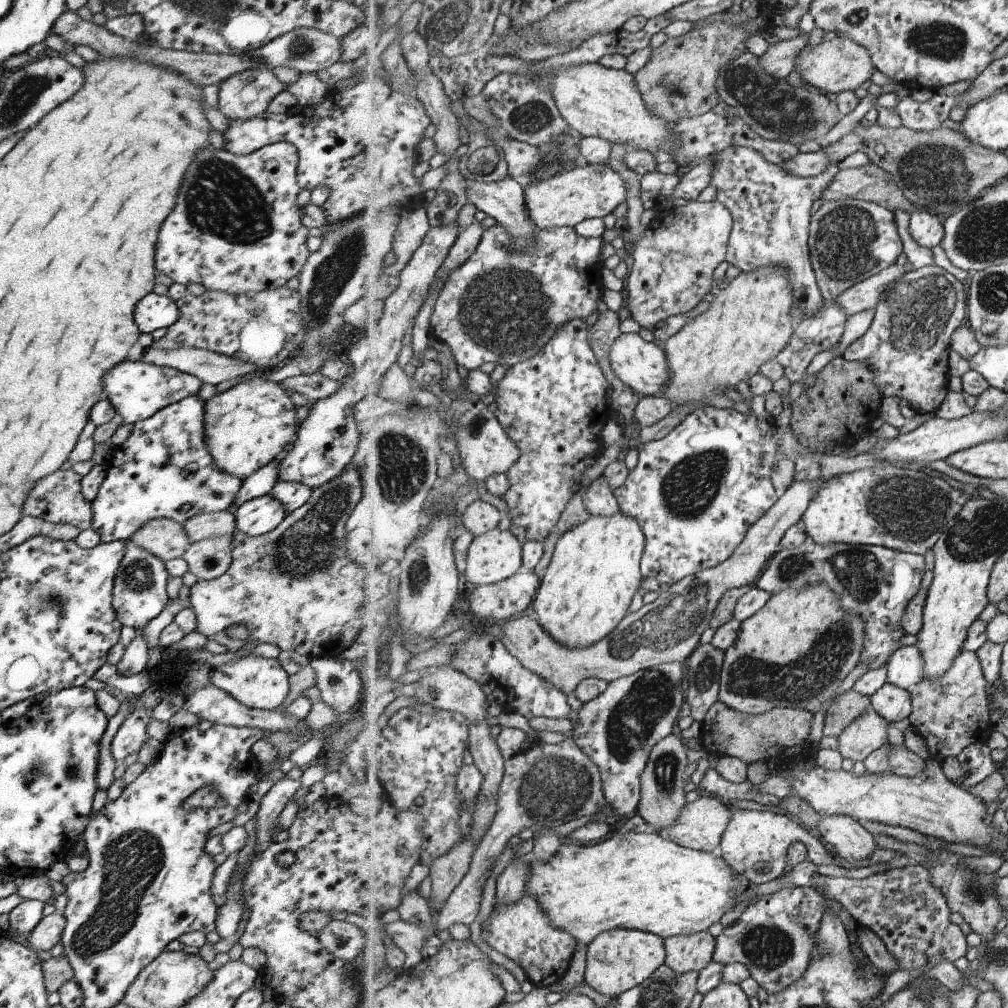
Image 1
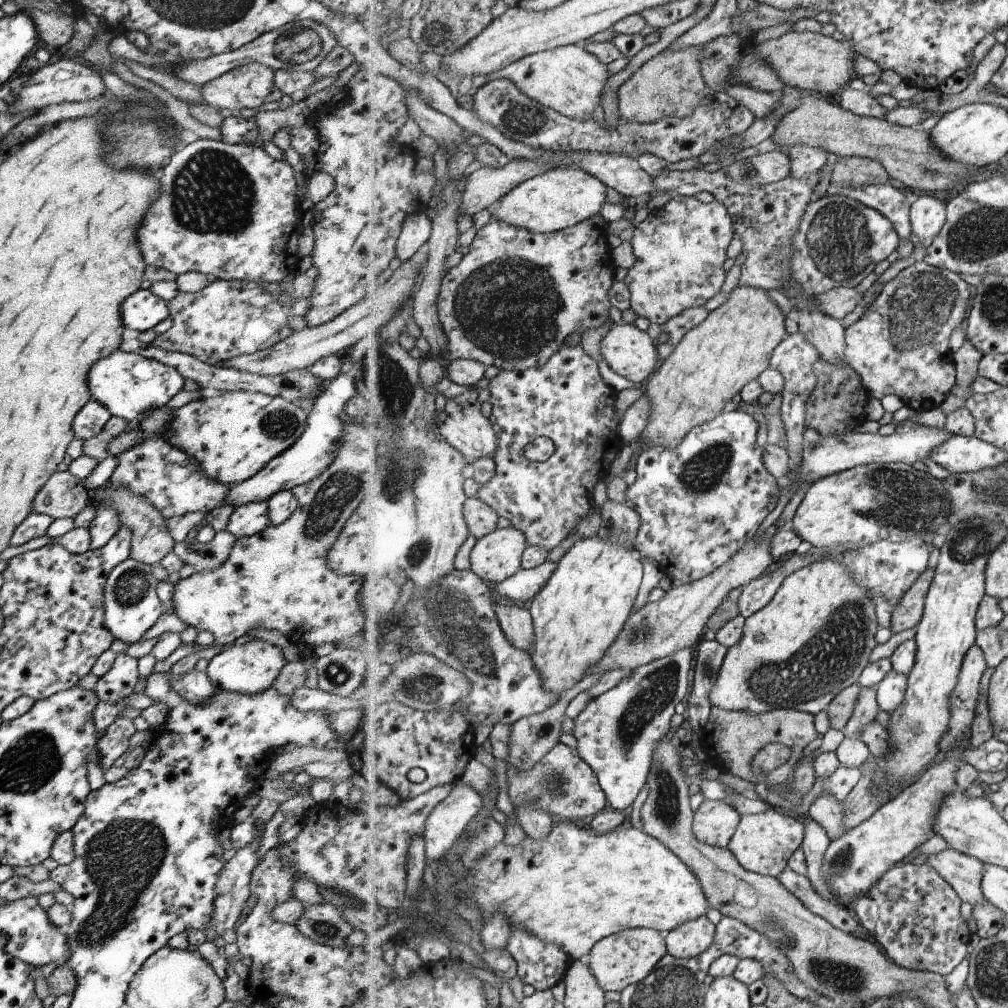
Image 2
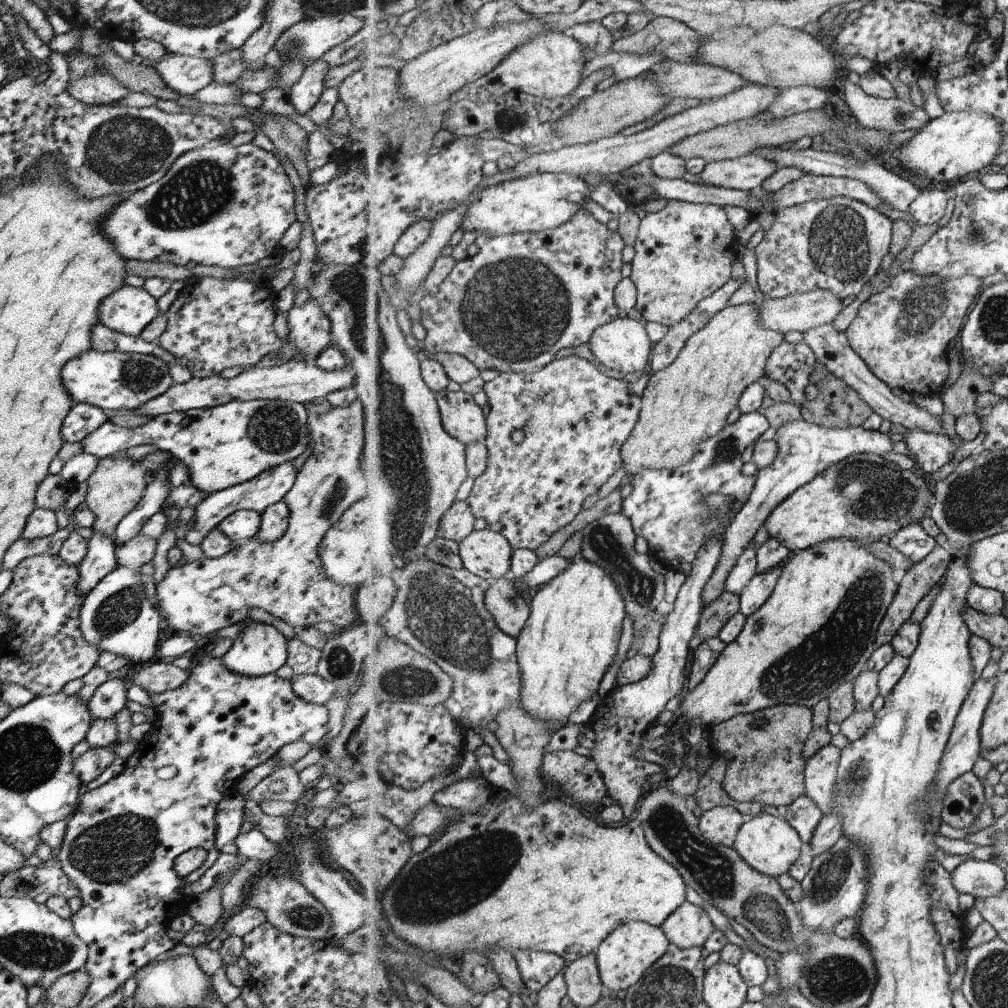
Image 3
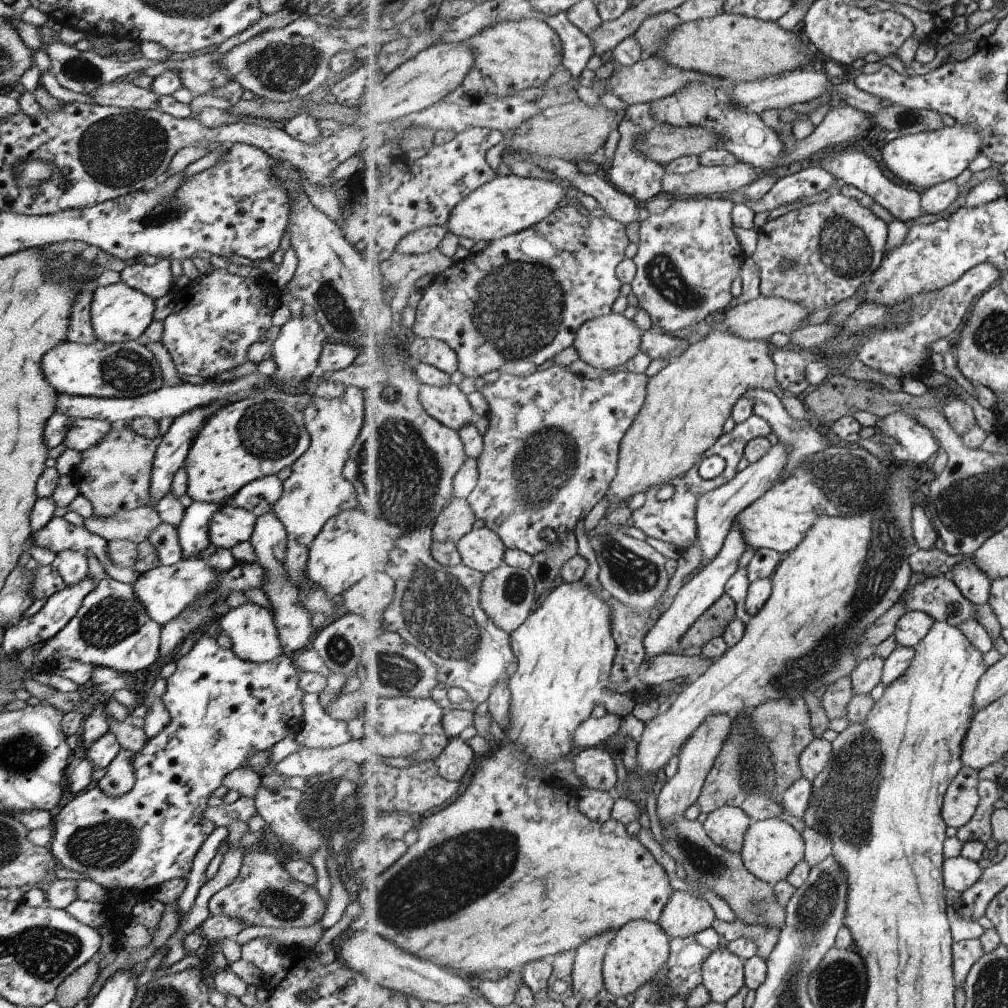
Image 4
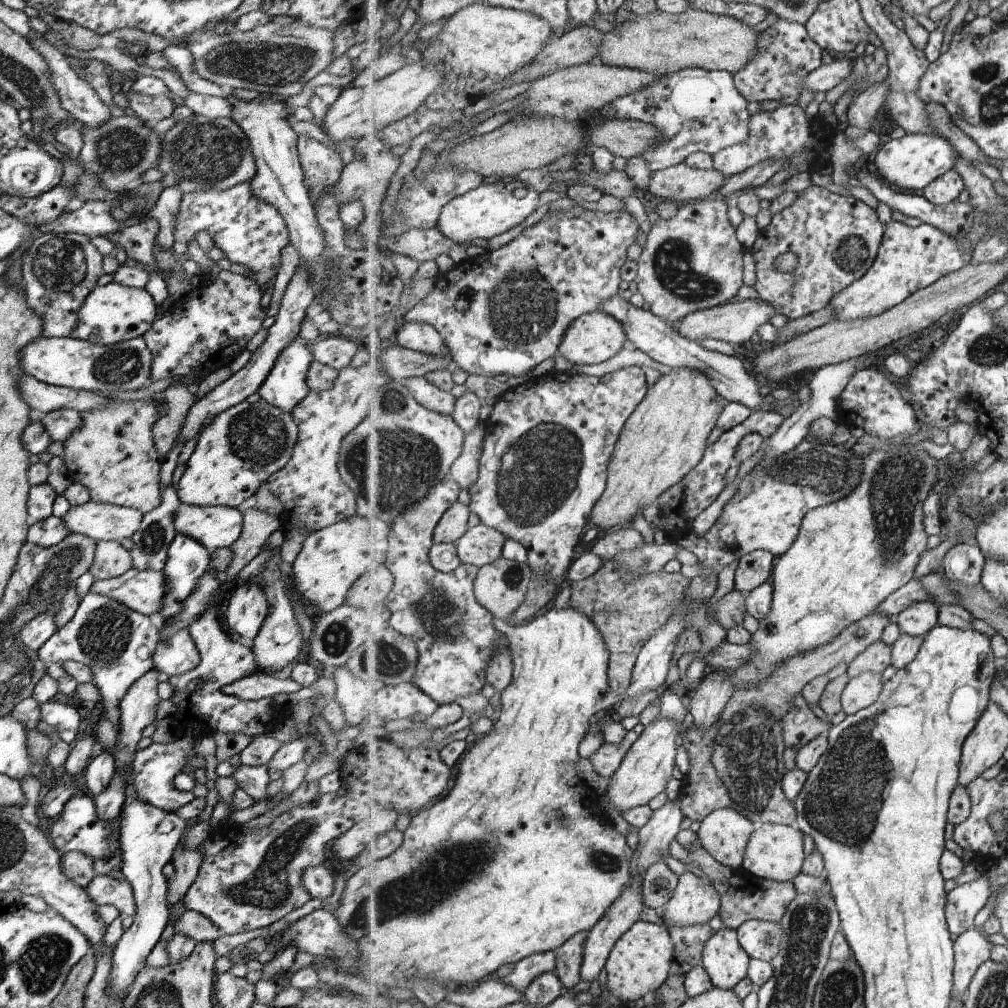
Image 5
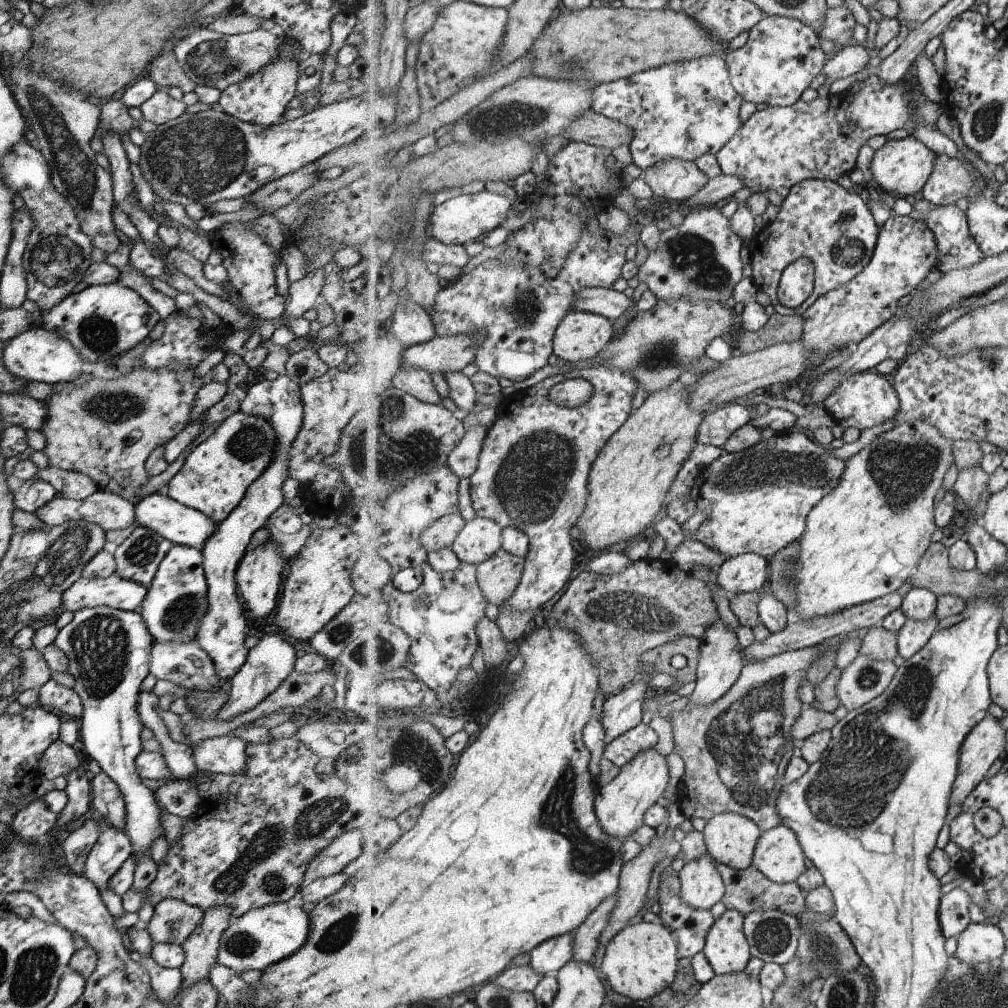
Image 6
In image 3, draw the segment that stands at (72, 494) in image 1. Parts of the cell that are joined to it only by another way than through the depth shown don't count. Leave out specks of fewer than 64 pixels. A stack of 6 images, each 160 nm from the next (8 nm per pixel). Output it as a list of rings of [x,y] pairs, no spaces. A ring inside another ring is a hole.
[[[47,473],[35,492],[34,506],[53,512],[59,508],[62,509],[74,486],[75,482],[64,481],[59,474]]]

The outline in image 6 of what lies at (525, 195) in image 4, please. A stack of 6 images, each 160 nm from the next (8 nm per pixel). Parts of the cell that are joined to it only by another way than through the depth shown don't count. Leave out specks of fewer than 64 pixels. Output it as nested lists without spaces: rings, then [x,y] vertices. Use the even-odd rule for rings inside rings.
[[[485,190],[477,194],[461,195],[433,207],[427,227],[429,236],[443,244],[462,245],[503,224],[507,214],[511,213],[511,200],[507,196]]]

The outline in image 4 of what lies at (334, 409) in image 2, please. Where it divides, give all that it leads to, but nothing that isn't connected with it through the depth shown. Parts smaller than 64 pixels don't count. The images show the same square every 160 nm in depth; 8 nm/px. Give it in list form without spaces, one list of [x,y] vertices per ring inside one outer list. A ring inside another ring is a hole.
[[[275,475],[255,479],[242,486],[229,501],[221,505],[231,504],[252,512],[256,517],[271,510],[281,492],[281,481]],[[192,501],[182,512],[181,520],[176,526],[176,537],[181,549],[182,558],[197,558],[201,550],[209,546],[210,540],[207,534],[209,517],[221,505]]]

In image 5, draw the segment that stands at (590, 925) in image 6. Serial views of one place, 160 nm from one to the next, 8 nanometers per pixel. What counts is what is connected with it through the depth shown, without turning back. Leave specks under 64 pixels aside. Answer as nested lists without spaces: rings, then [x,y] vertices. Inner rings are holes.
[[[583,931],[572,936],[559,947],[556,964],[556,974],[562,980],[565,988],[573,989],[582,986],[582,964],[587,939],[591,931]]]

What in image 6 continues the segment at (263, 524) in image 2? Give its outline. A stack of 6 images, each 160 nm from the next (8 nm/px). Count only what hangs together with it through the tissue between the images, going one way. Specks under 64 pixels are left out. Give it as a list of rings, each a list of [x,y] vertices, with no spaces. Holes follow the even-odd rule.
[[[151,493],[141,497],[138,503],[133,505],[133,514],[136,526],[155,532],[156,535],[168,540],[172,545],[183,545],[199,550],[213,529],[219,524],[214,523],[204,514],[187,508],[161,493]]]

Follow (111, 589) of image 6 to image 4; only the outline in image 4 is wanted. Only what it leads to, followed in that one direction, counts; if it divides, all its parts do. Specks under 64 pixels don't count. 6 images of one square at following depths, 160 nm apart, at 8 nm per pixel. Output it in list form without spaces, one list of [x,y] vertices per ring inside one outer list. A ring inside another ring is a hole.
[[[179,559],[172,565],[159,565],[145,572],[138,573],[137,578],[130,582],[132,595],[137,602],[141,603],[143,610],[147,616],[154,620],[159,626],[171,620],[181,612],[182,608],[189,606],[194,598],[197,598],[205,591],[213,591],[216,594],[214,602],[214,611],[216,617],[219,618],[223,613],[229,610],[224,603],[224,600],[231,591],[242,592],[245,589],[260,588],[260,584],[264,579],[264,571],[258,566],[259,563],[252,562],[245,564],[236,562],[225,573],[219,573],[214,569],[210,569],[204,559]]]

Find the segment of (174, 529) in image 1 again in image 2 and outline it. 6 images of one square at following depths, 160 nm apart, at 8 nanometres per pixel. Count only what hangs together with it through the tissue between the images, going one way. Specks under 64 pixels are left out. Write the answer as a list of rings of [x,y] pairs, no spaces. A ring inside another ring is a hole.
[[[101,484],[90,494],[90,502],[94,505],[112,509],[118,516],[121,525],[130,530],[130,551],[128,557],[146,565],[158,565],[159,560],[172,550],[175,543],[165,528],[164,518],[155,507],[141,495],[133,494],[127,487]]]

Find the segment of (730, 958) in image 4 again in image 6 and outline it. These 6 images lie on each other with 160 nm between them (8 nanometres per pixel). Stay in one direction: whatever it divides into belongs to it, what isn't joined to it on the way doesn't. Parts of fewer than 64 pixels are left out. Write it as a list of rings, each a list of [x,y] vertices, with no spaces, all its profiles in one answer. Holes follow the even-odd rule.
[[[727,909],[709,931],[703,952],[717,975],[745,971],[752,959],[750,942],[744,931],[746,916]]]

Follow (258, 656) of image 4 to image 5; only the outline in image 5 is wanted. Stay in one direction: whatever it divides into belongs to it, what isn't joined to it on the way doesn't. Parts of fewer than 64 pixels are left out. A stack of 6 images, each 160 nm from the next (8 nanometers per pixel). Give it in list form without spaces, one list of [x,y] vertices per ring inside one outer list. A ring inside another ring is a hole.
[[[247,581],[235,585],[225,608],[225,622],[231,629],[247,640],[251,640],[268,611],[265,593],[257,582]]]

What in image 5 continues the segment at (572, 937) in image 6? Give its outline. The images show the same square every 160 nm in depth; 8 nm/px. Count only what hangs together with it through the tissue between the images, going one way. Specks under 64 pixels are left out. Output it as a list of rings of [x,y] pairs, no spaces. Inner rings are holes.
[[[558,950],[535,953],[521,959],[504,979],[522,992],[540,975],[556,970]]]

